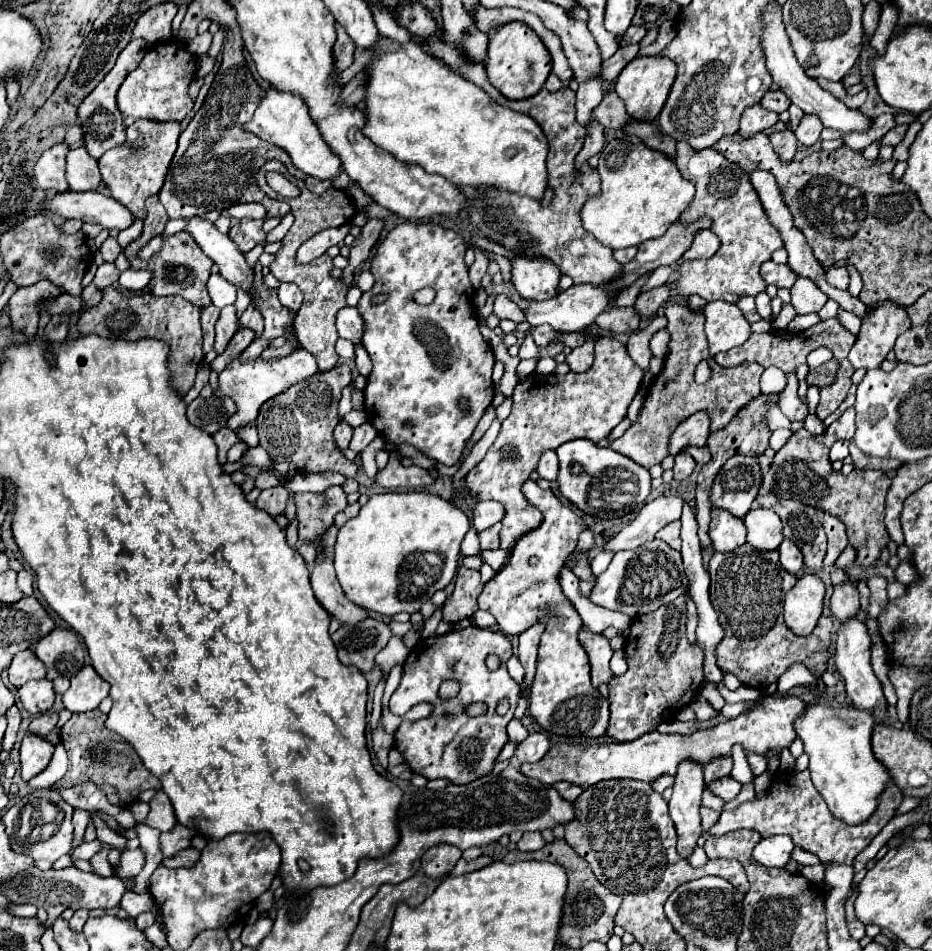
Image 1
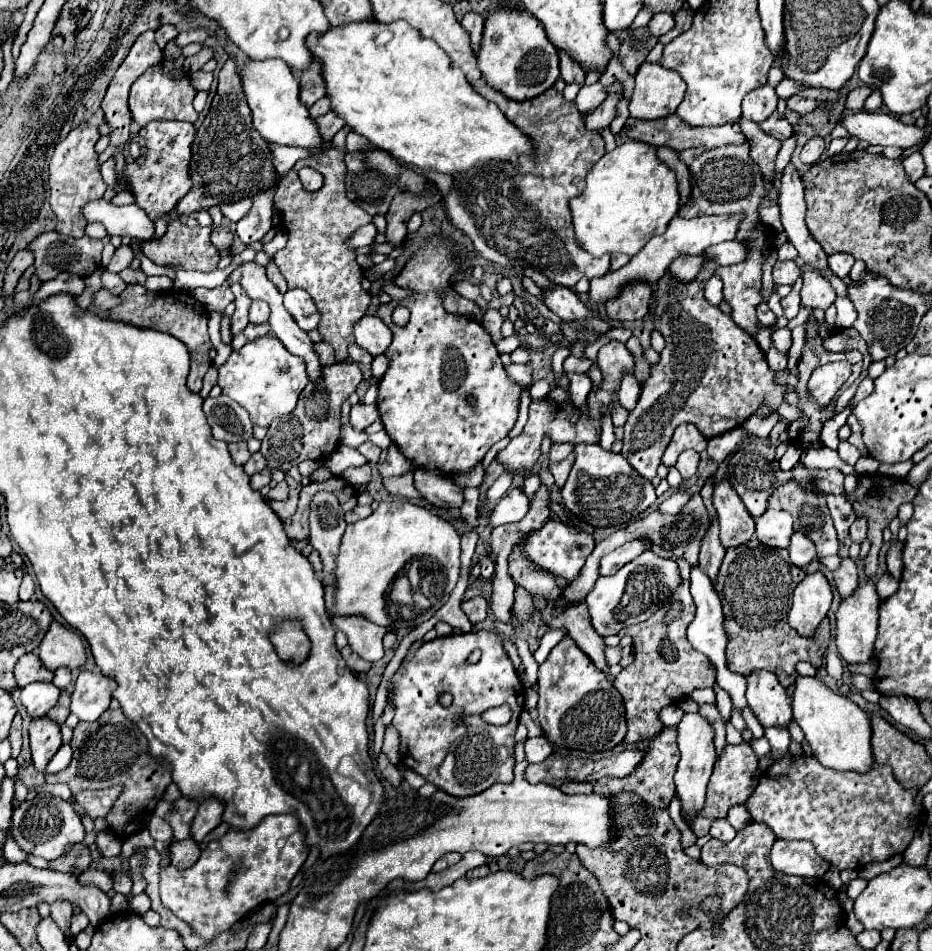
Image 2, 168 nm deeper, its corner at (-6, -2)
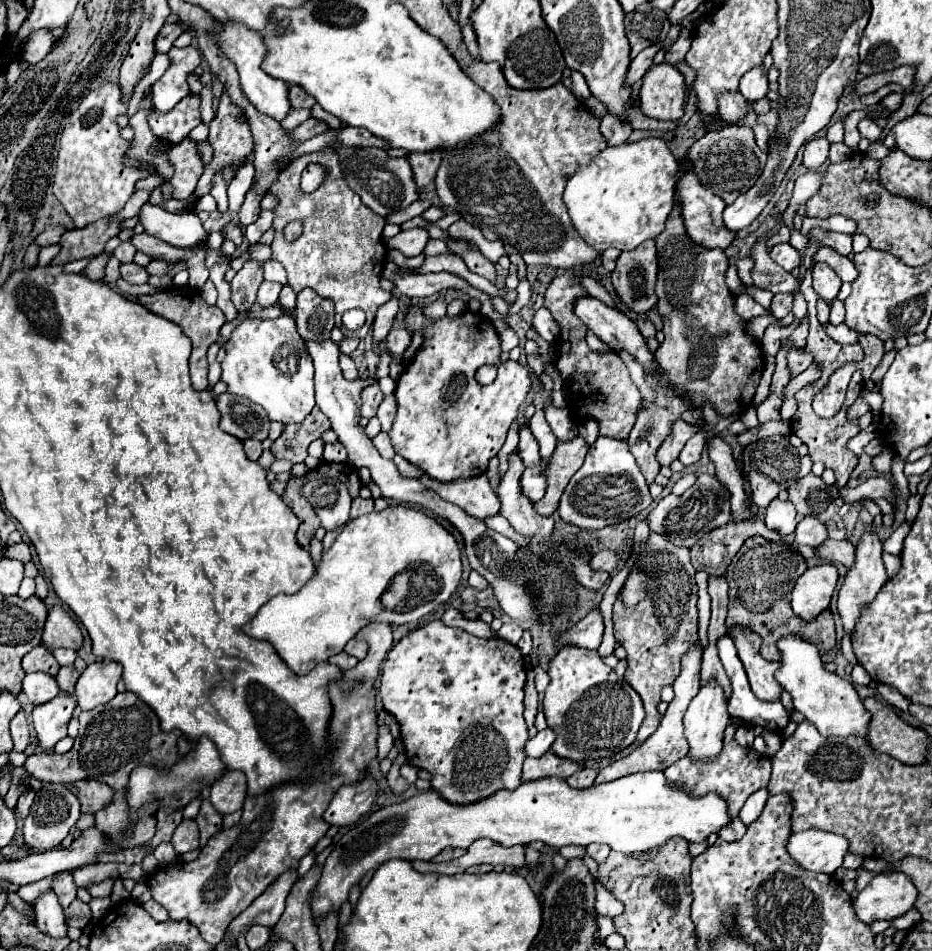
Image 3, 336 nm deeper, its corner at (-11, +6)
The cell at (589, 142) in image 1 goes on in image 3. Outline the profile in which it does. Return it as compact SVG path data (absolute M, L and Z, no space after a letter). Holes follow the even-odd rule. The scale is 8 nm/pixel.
M649 46L645 48L629 66L627 76L625 76L625 84L635 84L637 80L641 80L641 76L653 66L653 56L659 50L659 46Z

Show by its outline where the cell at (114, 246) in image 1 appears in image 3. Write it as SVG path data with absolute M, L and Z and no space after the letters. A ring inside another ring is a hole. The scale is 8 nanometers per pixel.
M121 242L117 248L115 248L115 252L113 252L113 256L119 260L119 262L133 262L133 256L135 256L135 246L131 244L131 242Z

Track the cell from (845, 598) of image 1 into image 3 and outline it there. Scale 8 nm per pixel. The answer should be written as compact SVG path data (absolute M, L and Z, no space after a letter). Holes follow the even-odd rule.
M825 540L825 544L821 544L817 552L819 558L829 558L829 562L843 564L847 570L855 562L855 546L849 540Z

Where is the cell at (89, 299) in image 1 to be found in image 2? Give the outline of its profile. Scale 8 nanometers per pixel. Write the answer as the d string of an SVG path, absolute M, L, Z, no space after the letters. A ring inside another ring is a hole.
M104 272L104 274L102 274L102 282L104 282L104 288L110 290L112 294L116 294L116 296L122 294L122 292L126 290L126 286L128 286L128 284L124 284L124 282L120 280L118 274L112 274L112 272Z

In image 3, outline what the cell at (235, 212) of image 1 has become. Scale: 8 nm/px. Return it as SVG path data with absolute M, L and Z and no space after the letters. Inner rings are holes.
M253 156L247 160L245 168L241 168L241 172L237 172L237 176L229 182L229 188L227 188L227 194L229 194L229 210L231 212L239 212L243 200L245 200L245 194L249 192L251 184L253 184Z

